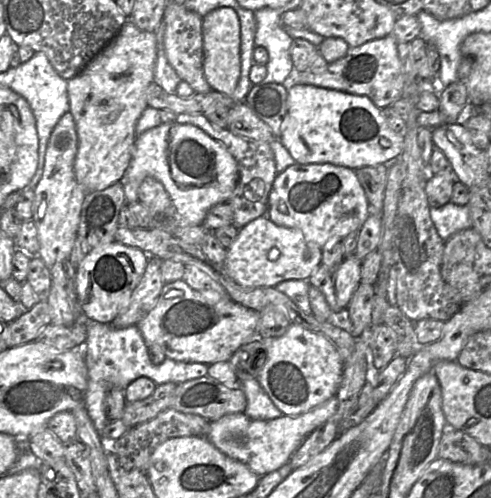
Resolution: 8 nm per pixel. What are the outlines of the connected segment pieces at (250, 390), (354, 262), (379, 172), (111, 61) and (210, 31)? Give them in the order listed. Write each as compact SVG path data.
M256 378L241 381L239 387L245 393L247 406L244 414L259 421L269 421L282 416Z
M355 256L345 258L334 274L335 294L338 305L347 309L347 306L361 283L362 261Z
M385 164L355 170L369 202L369 215L381 215L384 206L388 168Z
M127 20L114 39L77 75L67 80L70 113L74 118L78 135L74 172L77 182L86 193L101 191L120 182L128 168L136 140L136 123L148 107L146 90L154 81L156 57L156 34L141 30L130 20Z
M230 7L216 8L202 19L203 70L212 90L231 96L238 84L240 63L240 22L237 13Z

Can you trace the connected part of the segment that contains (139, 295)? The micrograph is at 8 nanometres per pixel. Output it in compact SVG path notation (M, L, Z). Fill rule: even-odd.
M150 256L145 272L135 288L129 306L110 323L116 329L137 324L154 308L165 283L161 274L162 260Z

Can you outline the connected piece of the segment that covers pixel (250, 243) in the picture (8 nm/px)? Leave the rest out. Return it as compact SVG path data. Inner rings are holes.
M263 215L239 229L236 239L227 248L223 265L231 279L241 287L266 288L286 280L308 280L321 261L321 248L306 240L300 229L276 225Z

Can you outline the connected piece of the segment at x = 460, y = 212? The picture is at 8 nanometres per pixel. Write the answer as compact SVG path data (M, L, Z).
M449 202L440 208L430 207L430 217L444 241L458 231L473 227L467 205L458 206Z

